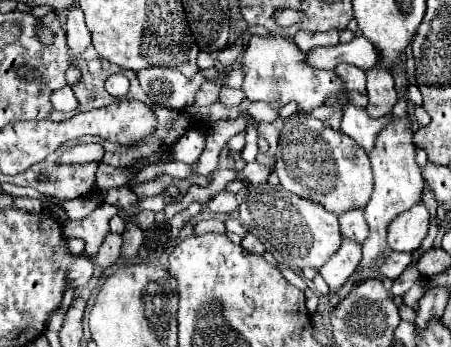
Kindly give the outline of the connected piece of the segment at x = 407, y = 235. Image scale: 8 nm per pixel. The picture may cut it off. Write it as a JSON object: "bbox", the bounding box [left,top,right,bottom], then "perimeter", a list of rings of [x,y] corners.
{"bbox":[387,203,431,253],"perimeter":[[[417,203],[415,207],[395,217],[395,221],[389,225],[389,235],[387,235],[389,249],[405,253],[413,253],[415,249],[419,249],[419,245],[427,237],[429,221],[431,215],[425,203]]]}

